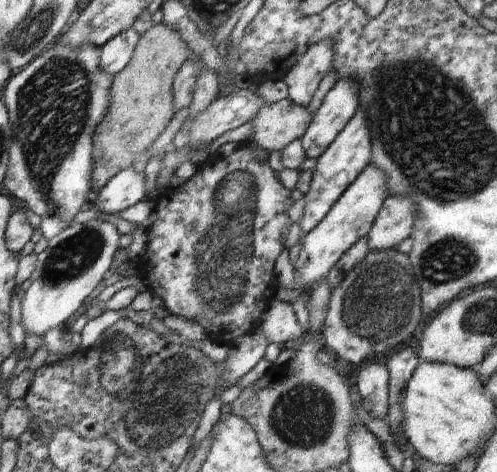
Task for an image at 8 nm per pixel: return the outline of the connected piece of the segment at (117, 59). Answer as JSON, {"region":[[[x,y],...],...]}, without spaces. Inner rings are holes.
{"region":[[[132,27],[111,38],[99,47],[100,66],[112,76],[124,70],[132,58],[139,38],[139,34]]]}

